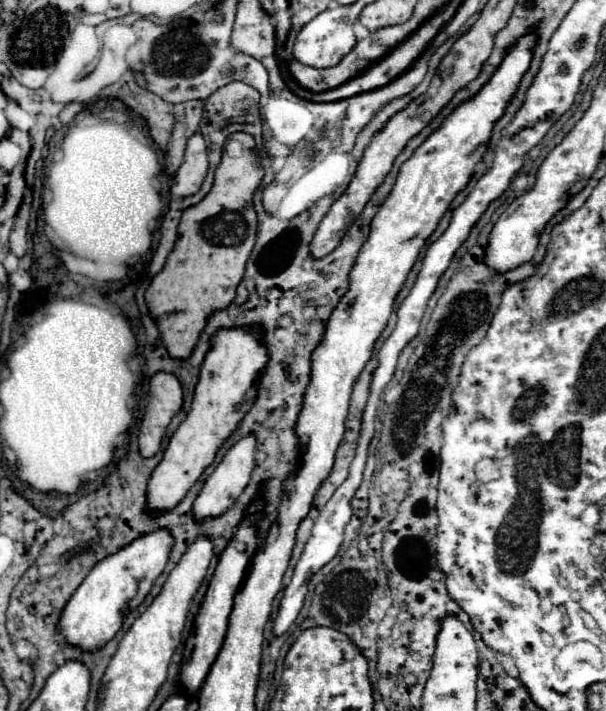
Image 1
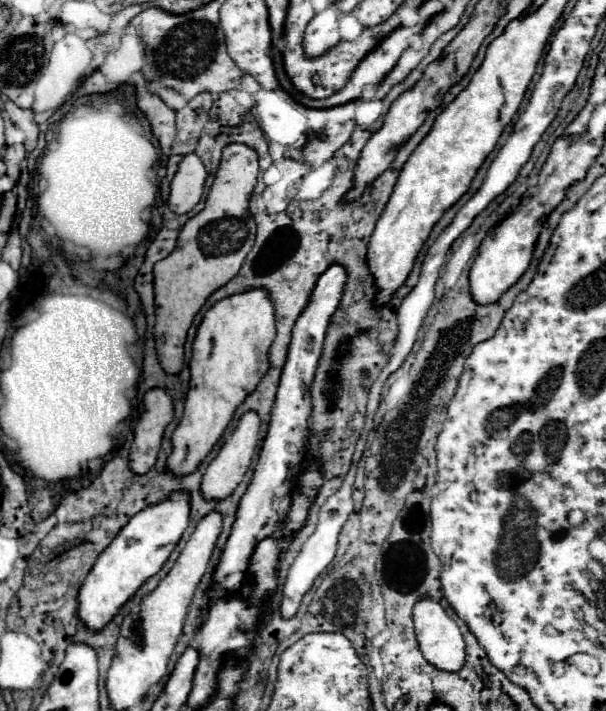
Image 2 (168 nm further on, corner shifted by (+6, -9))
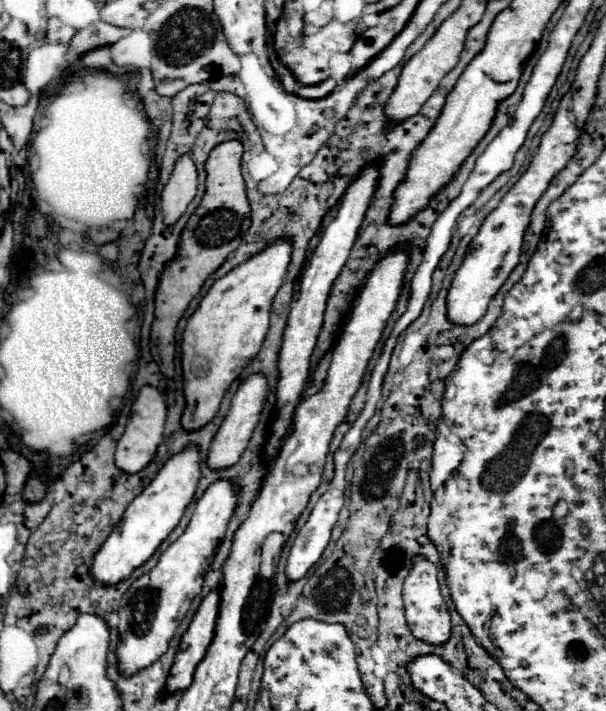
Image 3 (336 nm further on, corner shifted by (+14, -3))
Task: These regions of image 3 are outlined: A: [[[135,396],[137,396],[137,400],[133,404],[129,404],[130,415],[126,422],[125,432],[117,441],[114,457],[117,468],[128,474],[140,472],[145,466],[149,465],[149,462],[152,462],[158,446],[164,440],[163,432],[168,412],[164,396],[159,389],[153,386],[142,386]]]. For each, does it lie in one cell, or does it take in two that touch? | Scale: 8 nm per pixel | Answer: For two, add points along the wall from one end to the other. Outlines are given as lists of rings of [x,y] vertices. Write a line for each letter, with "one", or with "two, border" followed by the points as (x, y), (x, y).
A: one

